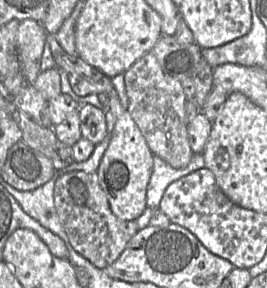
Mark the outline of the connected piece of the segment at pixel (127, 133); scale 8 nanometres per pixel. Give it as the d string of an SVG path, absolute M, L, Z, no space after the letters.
M115 88L108 94L109 110L116 115L116 122L108 148L96 171L98 182L105 192L112 213L119 219L133 221L147 208L146 191L153 169L153 154L138 126L120 103Z

